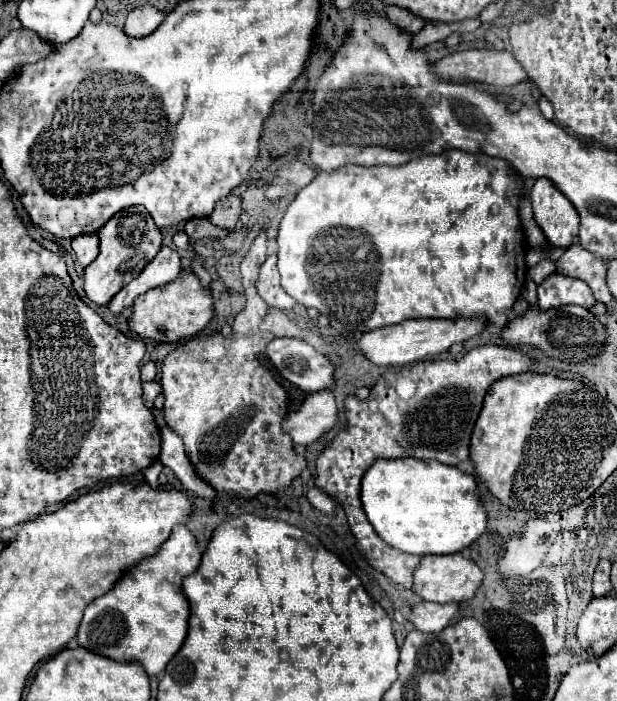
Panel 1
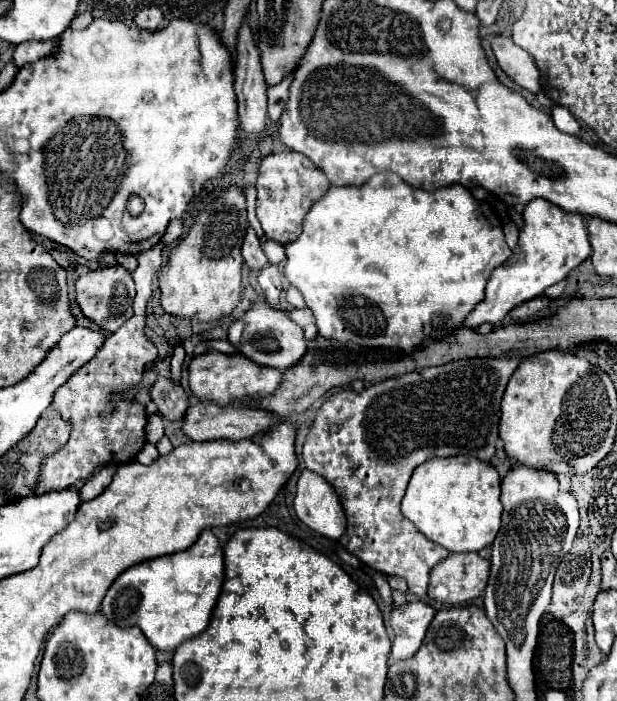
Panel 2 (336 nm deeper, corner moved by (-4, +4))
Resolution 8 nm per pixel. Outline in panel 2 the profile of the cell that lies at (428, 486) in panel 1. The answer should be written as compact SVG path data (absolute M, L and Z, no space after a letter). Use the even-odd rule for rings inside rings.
M453 456L417 466L401 502L401 512L433 542L449 552L479 552L493 544L501 526L499 474L479 458Z

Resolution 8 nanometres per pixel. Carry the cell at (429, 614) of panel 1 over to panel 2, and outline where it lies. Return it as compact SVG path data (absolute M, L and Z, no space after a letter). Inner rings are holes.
M409 602L403 606L393 606L389 624L395 634L393 652L391 652L395 660L407 660L419 650L425 638L425 630L433 616L435 616L435 610L423 602Z

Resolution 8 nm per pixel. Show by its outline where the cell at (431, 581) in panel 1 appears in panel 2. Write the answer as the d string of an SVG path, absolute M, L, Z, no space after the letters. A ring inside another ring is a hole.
M475 552L469 554L449 554L437 568L431 572L431 586L429 596L437 584L447 586L447 602L461 604L477 598L489 578L489 560L481 558Z

